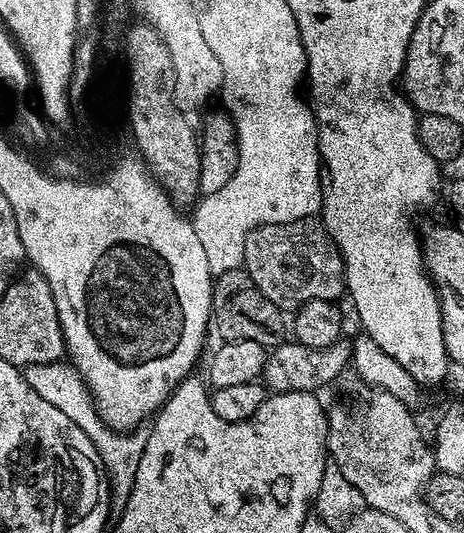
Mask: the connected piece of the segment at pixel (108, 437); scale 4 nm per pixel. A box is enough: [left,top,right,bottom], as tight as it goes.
[24,362,145,514]

